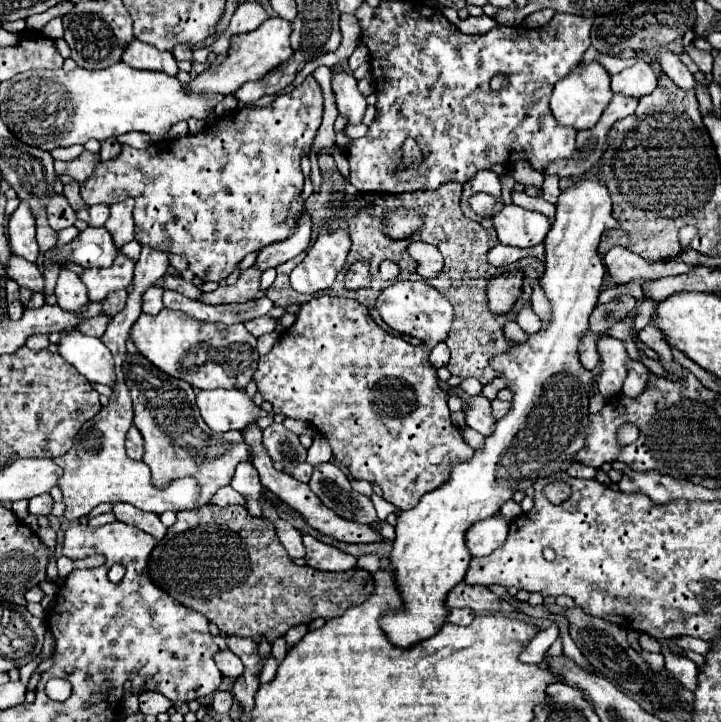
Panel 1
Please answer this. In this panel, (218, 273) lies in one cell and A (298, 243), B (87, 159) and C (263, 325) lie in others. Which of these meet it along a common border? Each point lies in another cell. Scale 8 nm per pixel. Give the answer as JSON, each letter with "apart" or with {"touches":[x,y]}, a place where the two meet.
{"A":{"touches":[287,238]},"B":{"touches":[91,172]},"C":"apart"}

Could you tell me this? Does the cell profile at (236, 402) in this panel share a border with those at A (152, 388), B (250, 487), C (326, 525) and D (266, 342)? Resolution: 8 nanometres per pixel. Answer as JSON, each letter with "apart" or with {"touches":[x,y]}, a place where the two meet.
{"A":{"touches":[206,423]},"B":"apart","C":{"touches":[247,426]},"D":"apart"}

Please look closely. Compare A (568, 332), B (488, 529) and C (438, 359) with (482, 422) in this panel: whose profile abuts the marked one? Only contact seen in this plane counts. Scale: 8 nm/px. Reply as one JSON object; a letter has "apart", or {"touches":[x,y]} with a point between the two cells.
{"A":{"touches":[494,430]},"B":"apart","C":"apart"}

